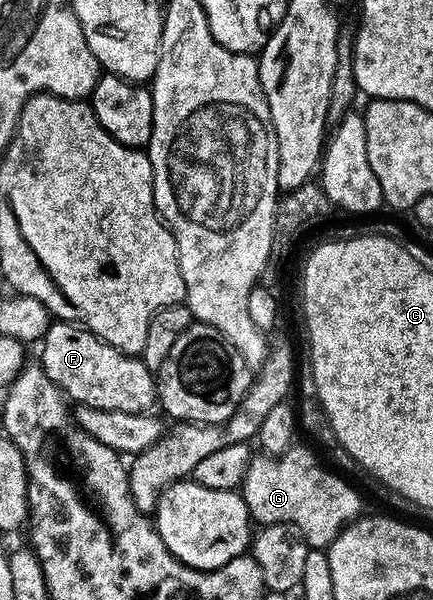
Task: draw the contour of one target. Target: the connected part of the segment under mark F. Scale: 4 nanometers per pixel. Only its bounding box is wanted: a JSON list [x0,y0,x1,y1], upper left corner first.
[39,322,158,412]

